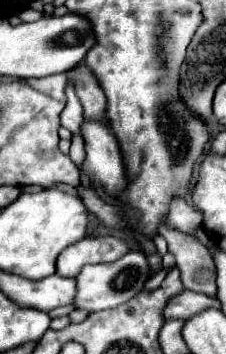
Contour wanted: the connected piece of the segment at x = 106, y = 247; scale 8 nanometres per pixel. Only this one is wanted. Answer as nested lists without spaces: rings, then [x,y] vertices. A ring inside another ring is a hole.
[[[83,237],[79,243],[73,243],[69,247],[65,247],[61,251],[61,255],[57,257],[57,275],[61,277],[75,277],[83,265],[87,263],[107,263],[107,261],[115,261],[121,255],[125,255],[129,251],[129,245],[117,237]]]

